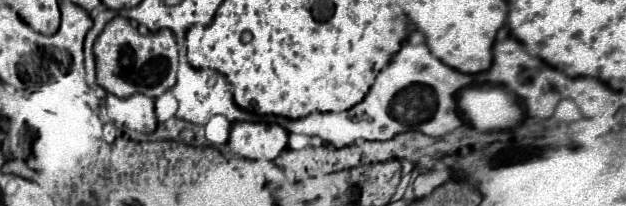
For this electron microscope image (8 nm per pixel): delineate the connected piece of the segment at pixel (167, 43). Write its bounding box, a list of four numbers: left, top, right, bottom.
[93,16,179,98]

